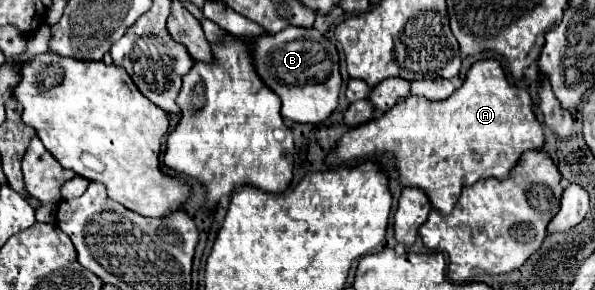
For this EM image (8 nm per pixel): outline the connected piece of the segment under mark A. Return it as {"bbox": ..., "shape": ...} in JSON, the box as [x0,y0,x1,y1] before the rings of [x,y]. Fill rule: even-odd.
{"bbox":[328,58,544,246],"shape":[[[486,58],[472,64],[464,84],[446,100],[430,102],[424,96],[408,96],[364,126],[352,128],[344,134],[328,162],[344,162],[378,152],[396,154],[402,186],[416,186],[402,190],[394,214],[396,240],[410,246],[416,240],[418,228],[428,220],[432,206],[442,214],[450,214],[466,184],[492,176],[508,178],[524,152],[540,150],[542,146],[544,132],[528,90],[508,84],[500,60]]]}

